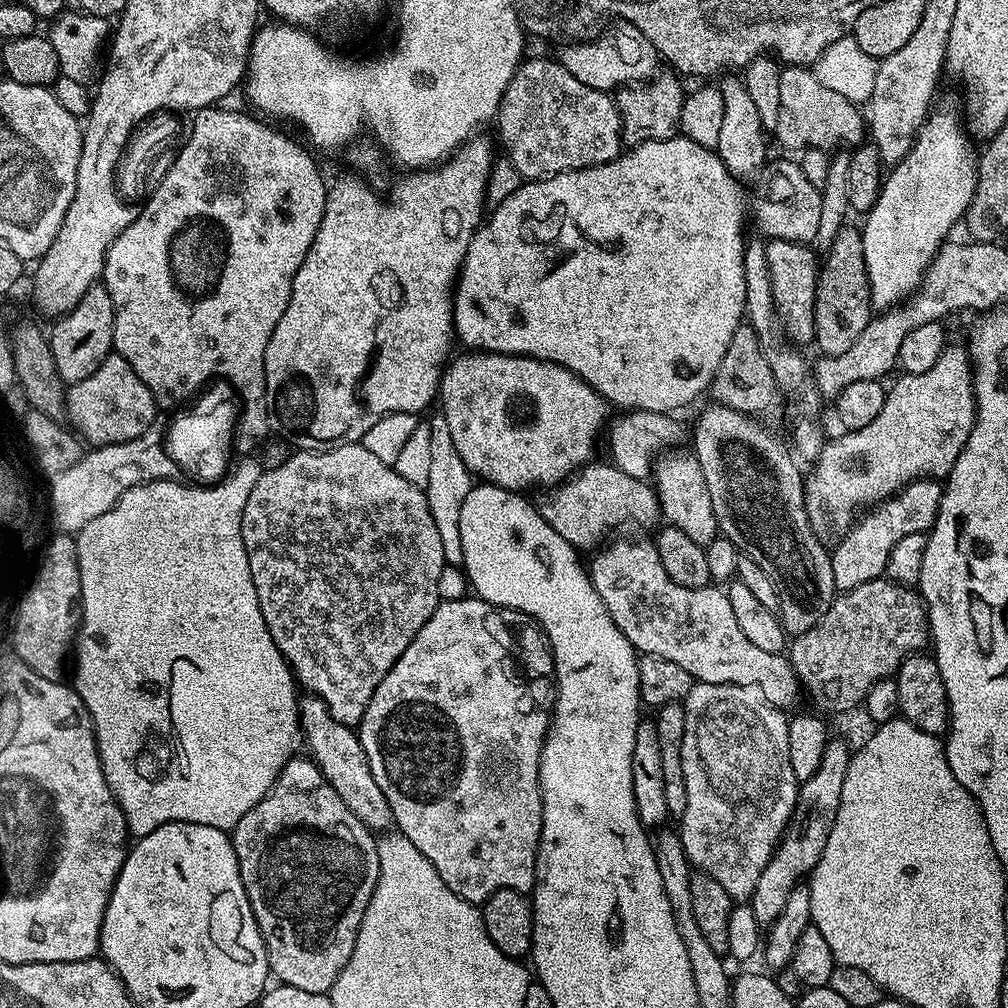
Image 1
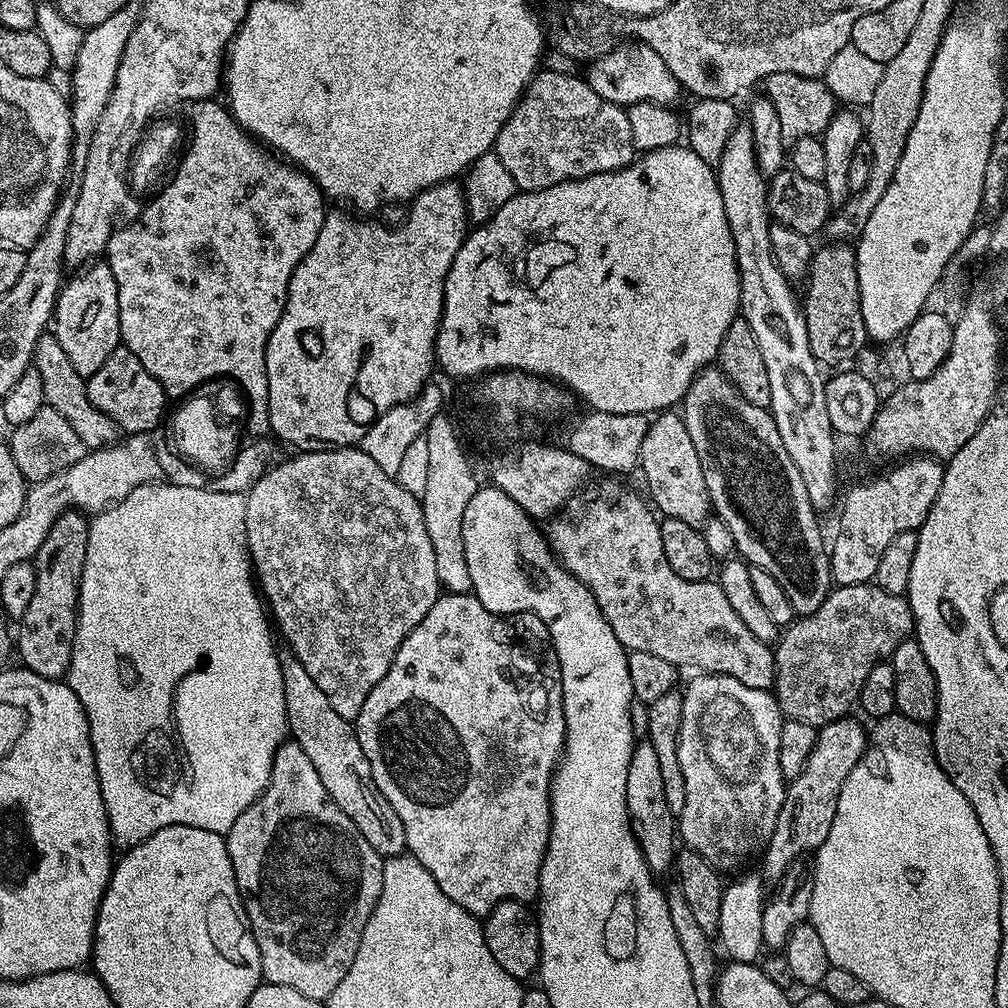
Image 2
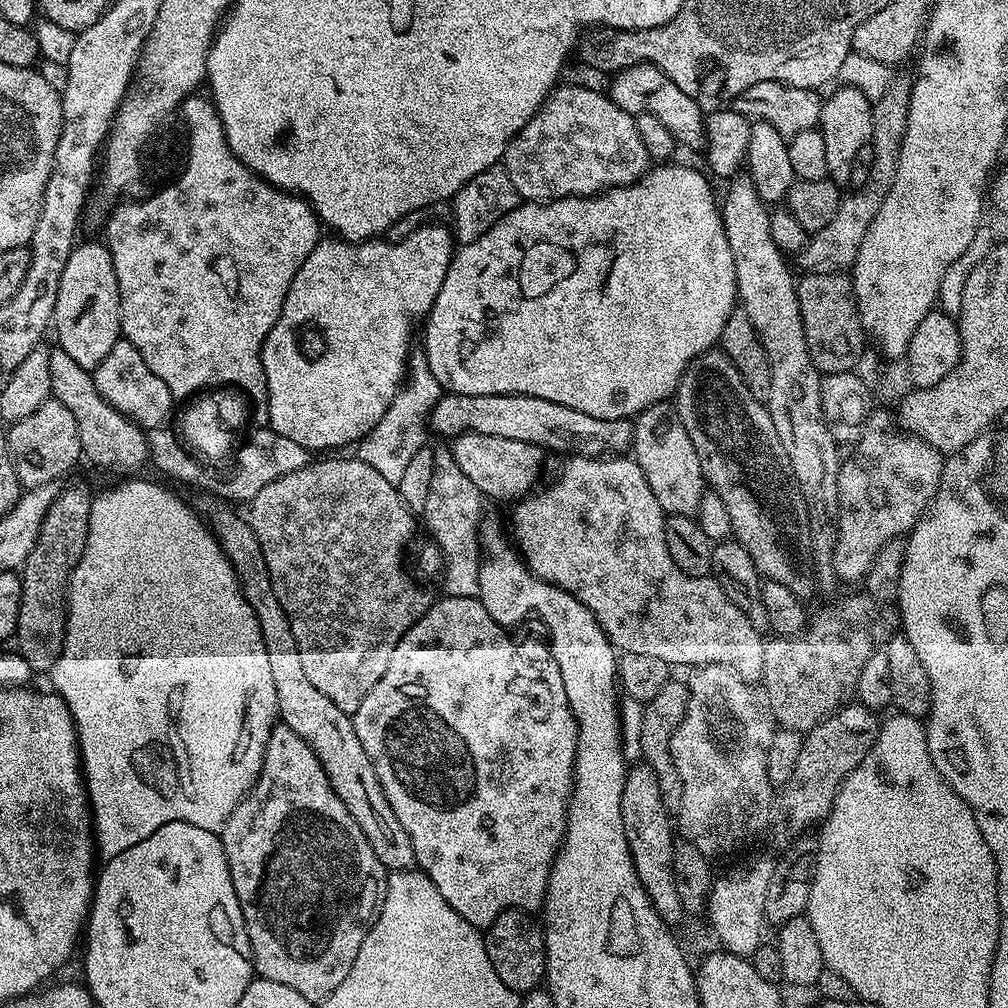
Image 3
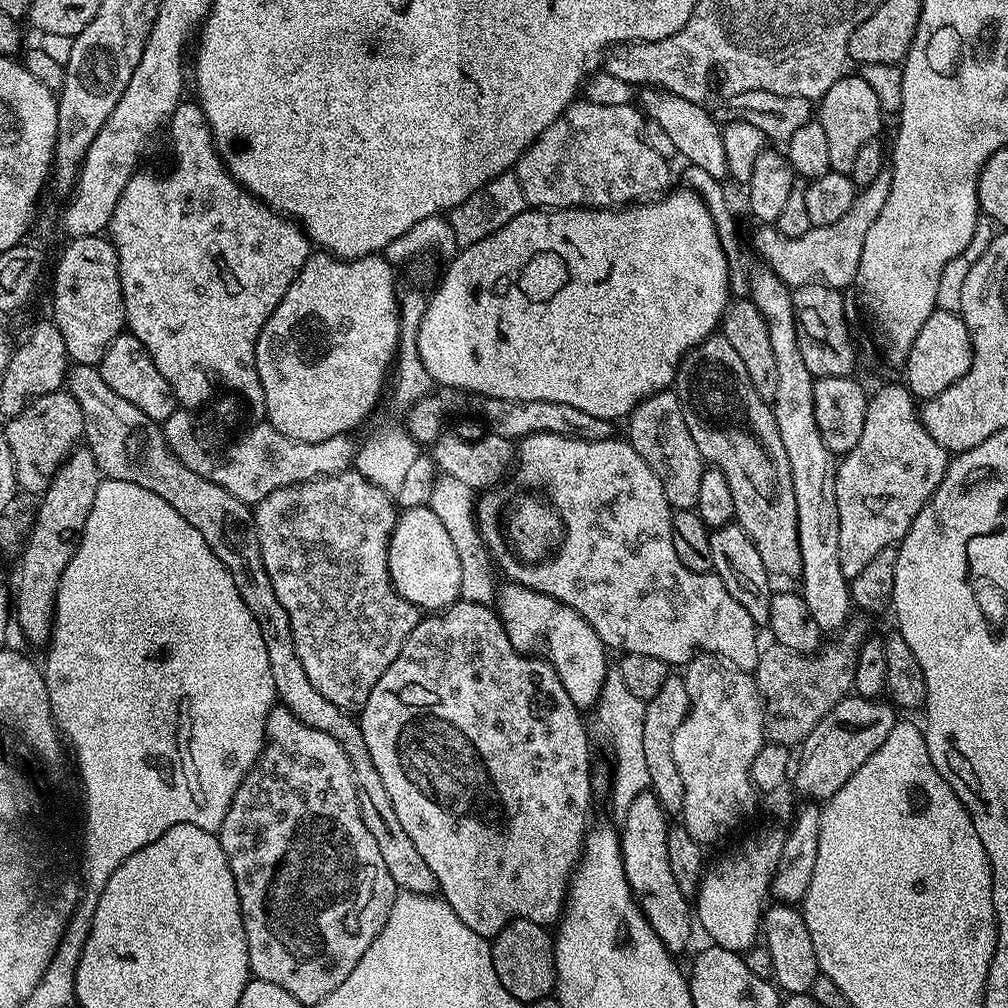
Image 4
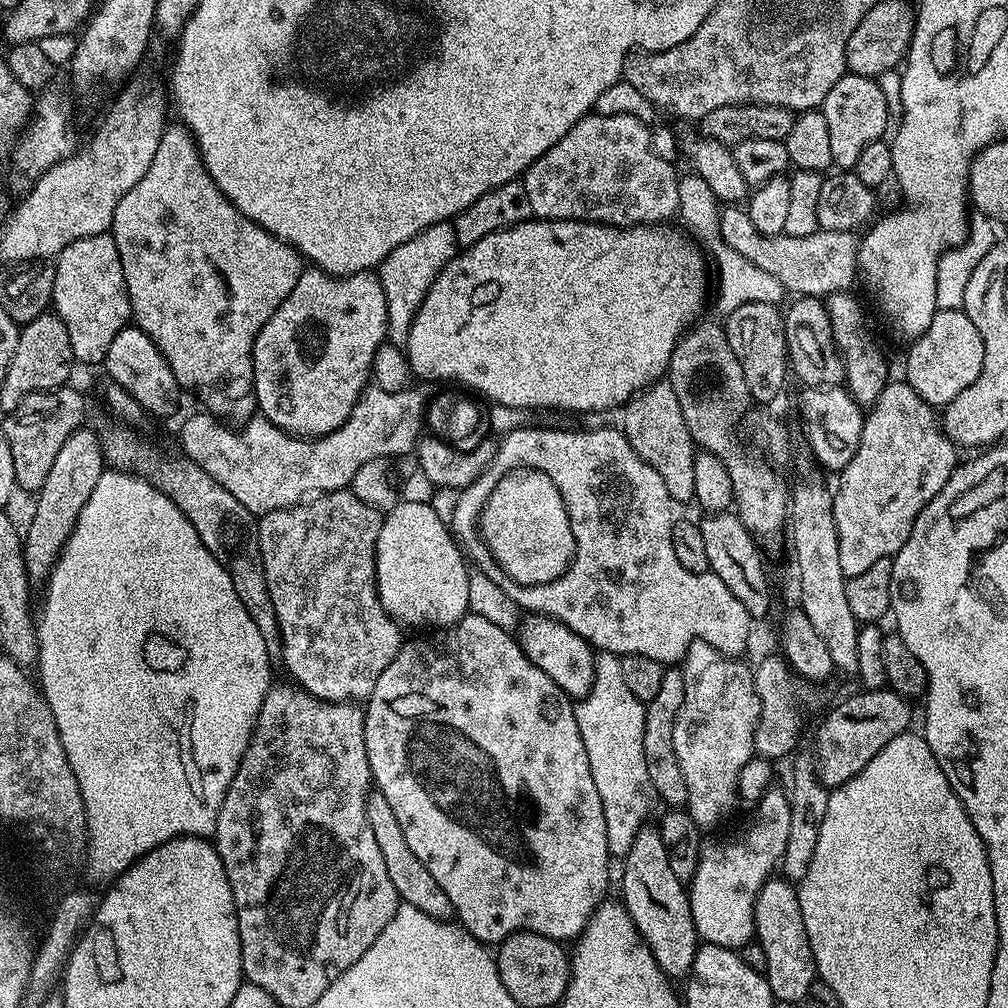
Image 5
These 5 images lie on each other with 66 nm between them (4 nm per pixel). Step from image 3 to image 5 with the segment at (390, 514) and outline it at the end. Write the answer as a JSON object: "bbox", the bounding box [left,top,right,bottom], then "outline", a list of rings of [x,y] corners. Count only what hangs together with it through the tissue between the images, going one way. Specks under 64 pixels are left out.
{"bbox":[258,490,402,704],"outline":[[[351,490],[338,492],[326,492],[294,505],[293,508],[275,508],[259,517],[258,538],[260,539],[260,553],[262,554],[262,566],[266,570],[266,586],[270,594],[270,602],[274,604],[274,614],[278,618],[280,627],[280,650],[282,661],[288,667],[289,672],[299,687],[311,696],[317,696],[320,700],[331,700],[334,704],[346,704],[349,702],[367,701],[368,695],[378,686],[378,678],[382,678],[382,670],[394,662],[402,643],[401,625],[388,615],[386,609],[380,604],[379,594],[376,590],[375,546],[378,542],[381,513],[372,508],[366,502],[362,502]]]}

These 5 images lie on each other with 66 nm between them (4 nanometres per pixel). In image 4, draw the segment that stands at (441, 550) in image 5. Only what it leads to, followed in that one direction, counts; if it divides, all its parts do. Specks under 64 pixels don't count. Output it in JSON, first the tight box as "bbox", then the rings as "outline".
{"bbox":[388,505,461,611],"outline":[[[427,505],[403,509],[398,515],[388,543],[388,573],[404,600],[421,611],[448,608],[460,597],[461,567],[450,534]]]}

